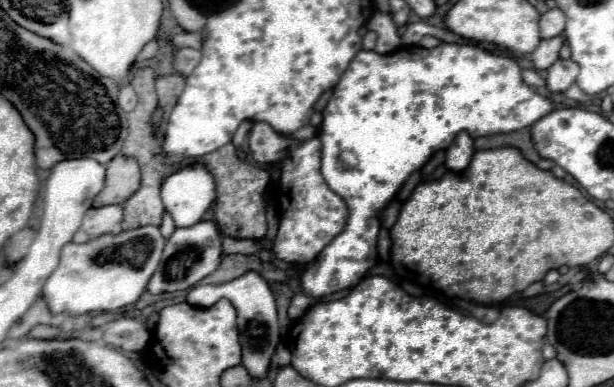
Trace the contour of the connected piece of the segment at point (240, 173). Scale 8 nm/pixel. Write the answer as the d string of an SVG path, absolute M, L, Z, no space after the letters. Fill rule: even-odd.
M229 142L223 148L201 156L201 162L209 168L217 184L217 204L215 204L215 222L219 230L233 238L253 238L259 240L267 232L263 192L269 182L269 172L255 164L247 164L237 156L237 148Z

